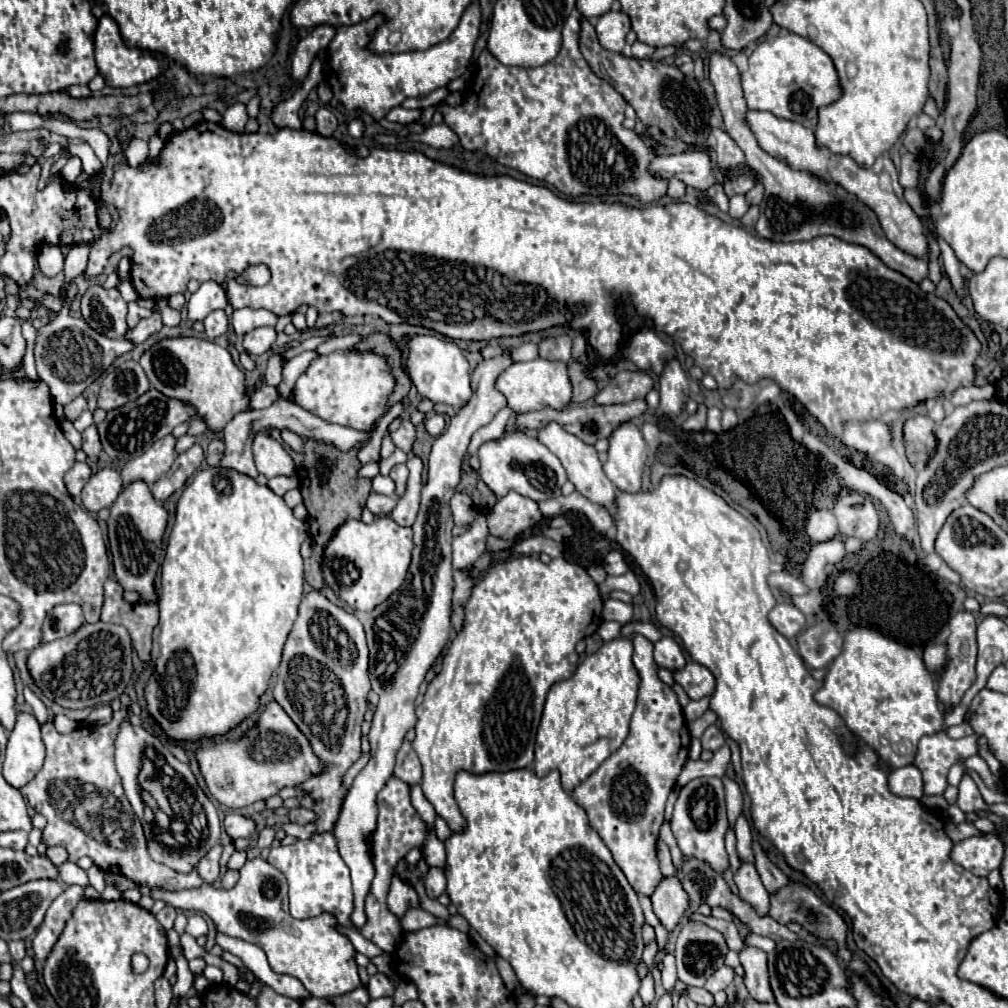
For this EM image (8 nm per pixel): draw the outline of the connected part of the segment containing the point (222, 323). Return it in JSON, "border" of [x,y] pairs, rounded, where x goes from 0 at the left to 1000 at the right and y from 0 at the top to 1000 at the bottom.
{"border":[[[213,308],[213,310],[209,310],[209,312],[201,317],[201,321],[203,321],[203,331],[205,331],[207,335],[215,335],[215,333],[219,333],[219,331],[225,329],[227,317],[225,317],[225,312],[223,312],[221,308]]]}

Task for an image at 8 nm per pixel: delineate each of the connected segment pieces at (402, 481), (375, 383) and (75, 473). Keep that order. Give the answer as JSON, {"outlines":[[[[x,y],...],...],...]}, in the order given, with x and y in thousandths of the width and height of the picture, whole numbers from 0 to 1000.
{"outlines":[[[[394,460],[394,462],[388,466],[388,470],[386,470],[386,472],[388,472],[388,474],[390,474],[390,478],[392,478],[392,490],[394,490],[394,494],[396,494],[396,492],[400,492],[402,482],[404,482],[404,472],[406,472],[404,462],[402,462],[402,460]]],[[[352,345],[314,353],[297,373],[291,385],[291,399],[338,423],[352,427],[372,427],[384,411],[384,397],[392,385],[392,373],[382,353],[372,349],[356,349]]],[[[74,458],[74,462],[64,470],[64,482],[66,482],[66,488],[70,490],[70,494],[74,498],[78,498],[78,492],[80,492],[80,486],[84,482],[84,478],[88,476],[90,472],[90,464],[84,460],[84,458]]]]}

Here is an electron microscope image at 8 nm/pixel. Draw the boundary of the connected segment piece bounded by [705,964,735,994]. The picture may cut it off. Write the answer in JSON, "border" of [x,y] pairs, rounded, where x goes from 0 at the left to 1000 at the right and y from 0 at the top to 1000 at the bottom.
{"border":[[[717,956],[717,958],[699,974],[699,980],[701,980],[705,986],[709,986],[709,984],[713,984],[713,982],[719,982],[719,980],[725,976],[727,968],[729,968],[727,960],[723,960],[723,958]]]}

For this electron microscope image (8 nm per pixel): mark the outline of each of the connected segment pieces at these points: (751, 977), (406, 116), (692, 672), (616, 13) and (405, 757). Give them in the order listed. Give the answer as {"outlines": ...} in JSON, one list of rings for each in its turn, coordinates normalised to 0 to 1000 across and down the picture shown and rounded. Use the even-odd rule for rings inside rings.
{"outlines":[[[[741,938],[733,944],[735,956],[739,960],[739,978],[747,992],[751,994],[769,994],[769,988],[763,978],[763,966],[761,966],[761,946],[753,940]]],[[[392,105],[386,113],[384,113],[384,119],[388,121],[396,121],[396,123],[406,123],[410,119],[416,119],[418,117],[418,109],[404,109],[400,105]]],[[[684,657],[676,665],[670,665],[668,673],[672,679],[678,681],[678,685],[686,694],[705,690],[709,685],[707,669],[697,659],[691,659],[691,657]]],[[[608,8],[602,14],[592,18],[590,30],[592,30],[592,38],[598,44],[598,48],[602,48],[606,52],[616,52],[620,46],[620,36],[626,30],[624,16],[616,10]]],[[[402,734],[396,744],[390,770],[404,776],[406,780],[412,780],[418,776],[418,758],[416,758],[416,752],[406,734]]]]}

